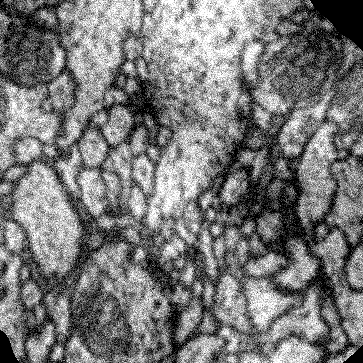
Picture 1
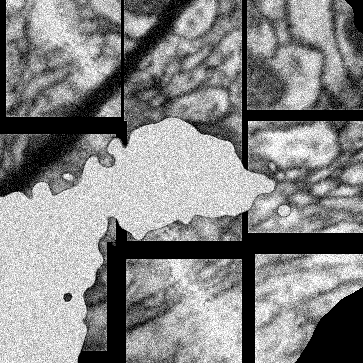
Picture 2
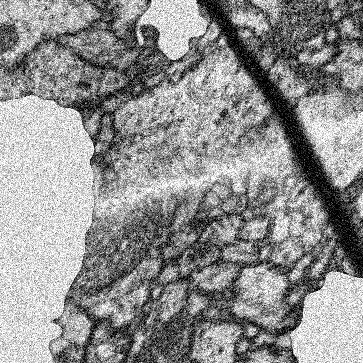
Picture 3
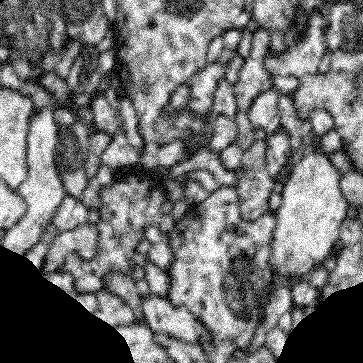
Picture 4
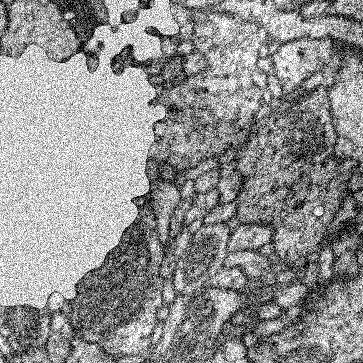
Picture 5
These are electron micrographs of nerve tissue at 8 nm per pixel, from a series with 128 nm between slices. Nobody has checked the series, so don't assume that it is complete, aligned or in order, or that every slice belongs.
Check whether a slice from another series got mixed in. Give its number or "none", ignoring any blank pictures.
2

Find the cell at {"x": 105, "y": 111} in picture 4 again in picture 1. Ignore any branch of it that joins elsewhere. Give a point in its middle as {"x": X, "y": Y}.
{"x": 234, "y": 188}

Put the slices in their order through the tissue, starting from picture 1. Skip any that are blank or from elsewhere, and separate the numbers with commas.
1, 4, 5, 3

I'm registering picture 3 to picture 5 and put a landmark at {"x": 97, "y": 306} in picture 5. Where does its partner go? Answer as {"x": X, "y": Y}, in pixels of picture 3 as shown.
{"x": 83, "y": 279}

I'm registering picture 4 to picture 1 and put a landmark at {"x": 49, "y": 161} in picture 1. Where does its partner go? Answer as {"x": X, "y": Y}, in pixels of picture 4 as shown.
{"x": 310, "y": 130}

